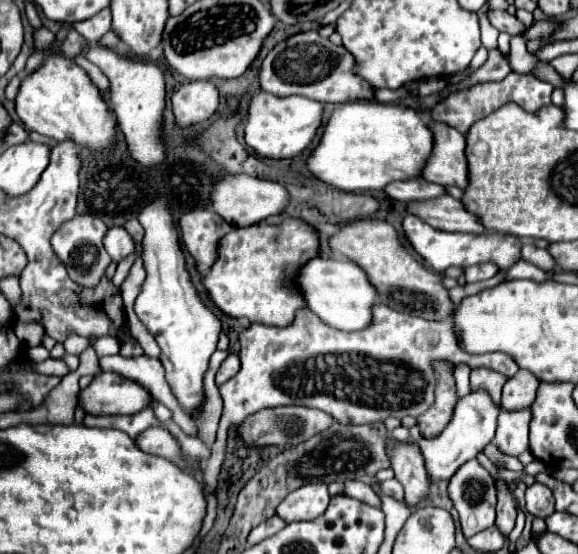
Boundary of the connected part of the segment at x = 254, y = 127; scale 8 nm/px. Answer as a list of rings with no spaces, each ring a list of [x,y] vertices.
[[[258,91],[252,95],[246,111],[246,127],[244,139],[246,145],[252,147],[258,155],[270,159],[290,159],[302,153],[316,135],[322,119],[322,105],[318,101],[306,97],[274,97],[266,91]]]

